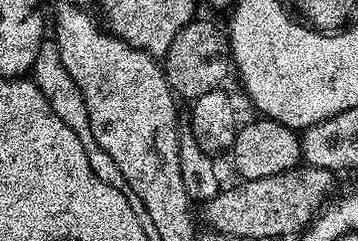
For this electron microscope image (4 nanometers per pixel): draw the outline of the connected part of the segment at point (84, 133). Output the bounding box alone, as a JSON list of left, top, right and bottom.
[32,39,129,193]

